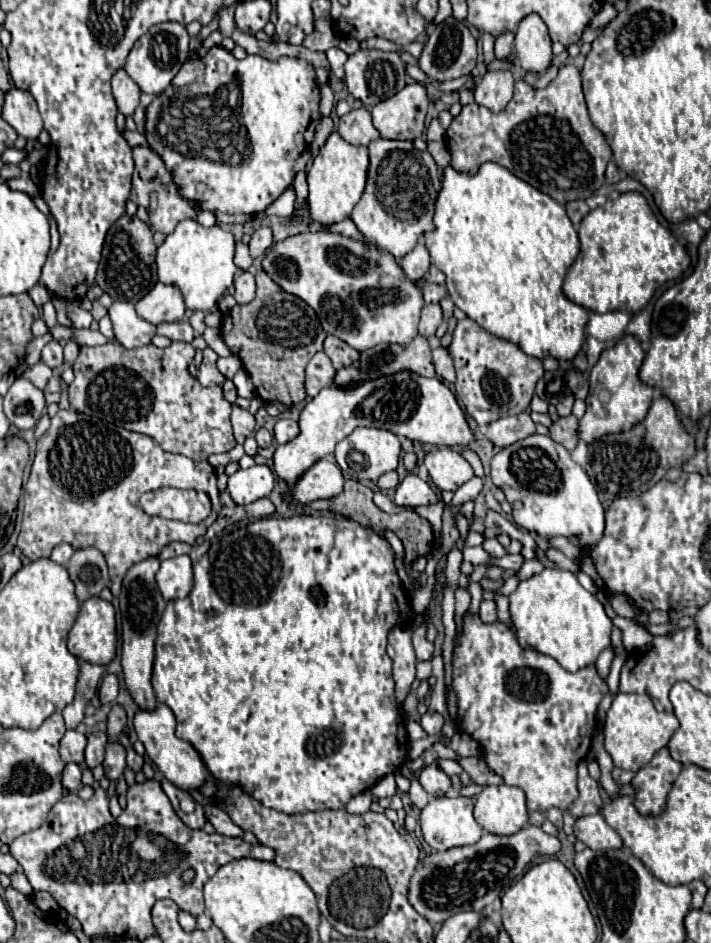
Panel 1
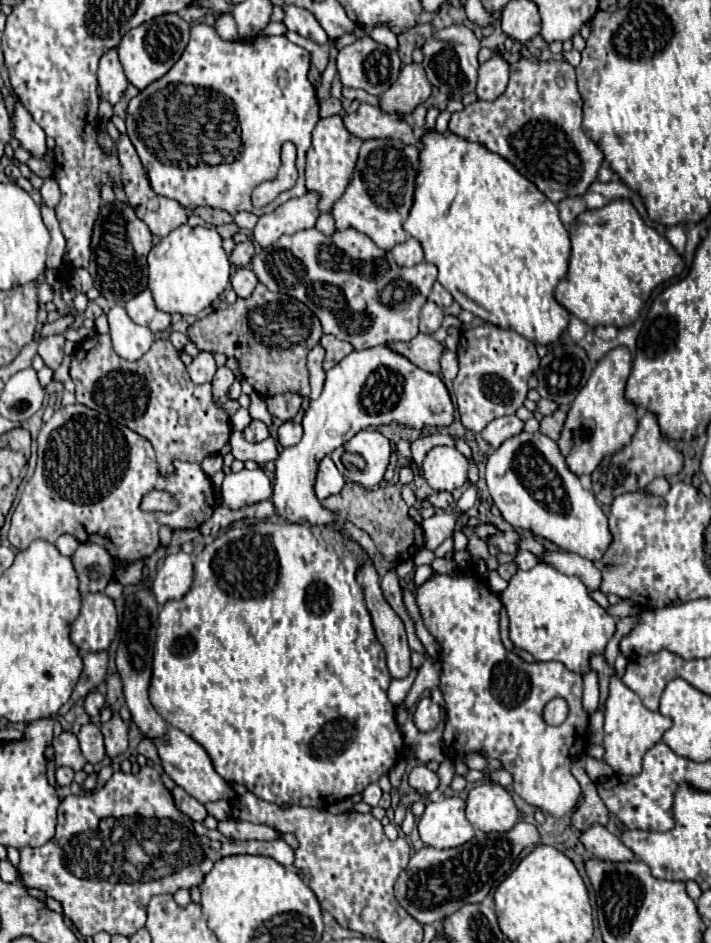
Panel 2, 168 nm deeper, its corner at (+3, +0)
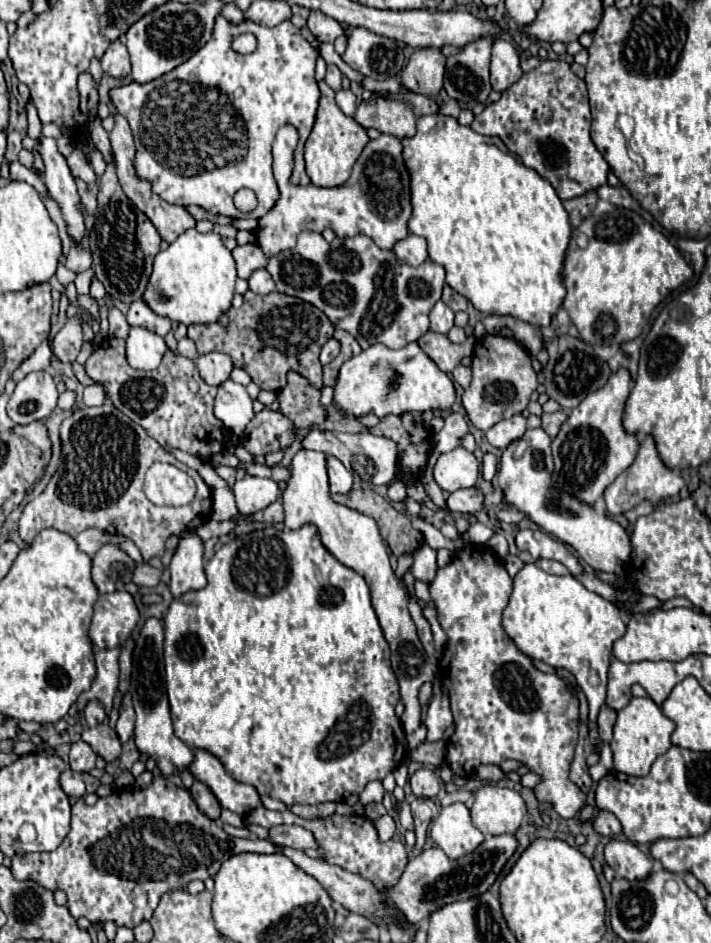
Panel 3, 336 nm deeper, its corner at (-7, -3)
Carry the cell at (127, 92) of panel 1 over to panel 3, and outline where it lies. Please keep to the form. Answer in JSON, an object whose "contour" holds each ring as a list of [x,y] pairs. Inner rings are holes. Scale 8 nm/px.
{"contour":[[[116,41],[108,47],[108,51],[102,57],[102,69],[106,75],[114,77],[114,79],[126,79],[130,77],[130,57],[126,47]]]}

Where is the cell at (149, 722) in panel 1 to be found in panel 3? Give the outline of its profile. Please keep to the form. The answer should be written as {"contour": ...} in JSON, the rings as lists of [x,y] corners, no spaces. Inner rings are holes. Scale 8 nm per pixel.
{"contour":[[[194,749],[194,761],[188,769],[196,781],[208,785],[208,789],[214,793],[224,809],[230,809],[244,817],[258,805],[262,805],[258,791],[252,785],[232,779],[220,759],[204,749]]]}

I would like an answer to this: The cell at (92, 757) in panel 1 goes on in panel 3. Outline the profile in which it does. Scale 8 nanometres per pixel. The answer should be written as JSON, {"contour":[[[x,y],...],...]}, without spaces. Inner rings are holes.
{"contour":[[[100,723],[98,727],[88,727],[82,731],[82,741],[86,741],[96,755],[100,755],[106,763],[112,763],[120,757],[122,745],[118,741],[116,731],[108,723]]]}

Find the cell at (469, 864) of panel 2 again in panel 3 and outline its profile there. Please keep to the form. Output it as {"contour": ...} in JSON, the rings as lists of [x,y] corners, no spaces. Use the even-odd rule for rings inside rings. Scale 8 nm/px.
{"contour":[[[486,835],[482,845],[478,845],[472,853],[456,861],[448,859],[446,853],[438,847],[424,849],[420,855],[410,859],[402,879],[392,887],[390,897],[394,899],[396,907],[406,915],[406,919],[418,925],[446,903],[466,901],[484,895],[494,885],[498,875],[504,871],[508,859],[516,853],[516,849],[518,849],[518,839],[514,835],[498,835],[498,837]]]}

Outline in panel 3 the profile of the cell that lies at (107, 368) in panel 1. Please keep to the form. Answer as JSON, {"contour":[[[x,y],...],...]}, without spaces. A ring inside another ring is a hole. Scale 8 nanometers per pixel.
{"contour":[[[106,337],[98,349],[90,355],[84,365],[86,375],[102,385],[106,399],[130,417],[134,423],[154,437],[166,451],[180,449],[202,461],[210,461],[214,455],[224,451],[226,433],[218,417],[214,415],[216,387],[206,385],[192,359],[174,355],[170,349],[162,357],[162,363],[154,371],[132,369],[124,355],[124,339]]]}

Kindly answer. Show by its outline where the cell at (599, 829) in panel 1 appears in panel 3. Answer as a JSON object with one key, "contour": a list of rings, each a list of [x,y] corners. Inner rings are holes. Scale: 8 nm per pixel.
{"contour":[[[612,839],[604,849],[604,857],[616,871],[616,877],[644,879],[652,871],[652,859],[626,839]]]}

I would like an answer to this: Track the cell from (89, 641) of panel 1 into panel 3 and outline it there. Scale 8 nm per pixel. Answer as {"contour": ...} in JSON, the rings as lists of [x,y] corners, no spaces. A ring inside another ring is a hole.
{"contour":[[[114,591],[98,597],[88,637],[100,649],[122,645],[138,623],[138,609],[130,593]]]}

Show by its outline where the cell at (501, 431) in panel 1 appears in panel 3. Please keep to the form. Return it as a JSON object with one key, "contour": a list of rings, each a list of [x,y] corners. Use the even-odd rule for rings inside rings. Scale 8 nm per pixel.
{"contour":[[[514,415],[496,423],[492,429],[486,431],[486,439],[490,445],[498,449],[506,449],[514,439],[520,439],[526,431],[526,419],[522,415]]]}

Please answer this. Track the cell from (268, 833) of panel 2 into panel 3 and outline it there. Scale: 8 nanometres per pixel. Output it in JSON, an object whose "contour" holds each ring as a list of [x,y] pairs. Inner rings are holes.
{"contour":[[[276,825],[268,829],[268,839],[276,845],[286,845],[292,849],[316,849],[316,841],[310,831],[298,825]]]}

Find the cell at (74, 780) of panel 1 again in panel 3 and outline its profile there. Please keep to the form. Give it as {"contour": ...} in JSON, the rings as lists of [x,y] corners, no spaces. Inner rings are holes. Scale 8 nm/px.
{"contour":[[[66,769],[60,777],[60,785],[64,789],[66,795],[70,797],[84,797],[86,789],[84,789],[84,781],[82,781],[82,775],[72,771],[72,769]]]}

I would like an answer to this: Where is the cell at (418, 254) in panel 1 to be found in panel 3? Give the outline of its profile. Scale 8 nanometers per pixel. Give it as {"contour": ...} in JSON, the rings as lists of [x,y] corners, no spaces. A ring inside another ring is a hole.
{"contour":[[[408,235],[404,241],[398,241],[394,245],[394,253],[398,255],[400,261],[418,267],[428,259],[428,251],[426,251],[426,241],[418,235]]]}

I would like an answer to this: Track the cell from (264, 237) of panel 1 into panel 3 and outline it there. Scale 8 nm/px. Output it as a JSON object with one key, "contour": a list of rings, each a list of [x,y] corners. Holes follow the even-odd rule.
{"contour":[[[244,245],[244,247],[236,247],[232,251],[234,261],[236,261],[236,269],[238,269],[238,277],[240,279],[248,279],[252,271],[266,267],[268,259],[266,255],[262,255],[262,249],[258,245]]]}

